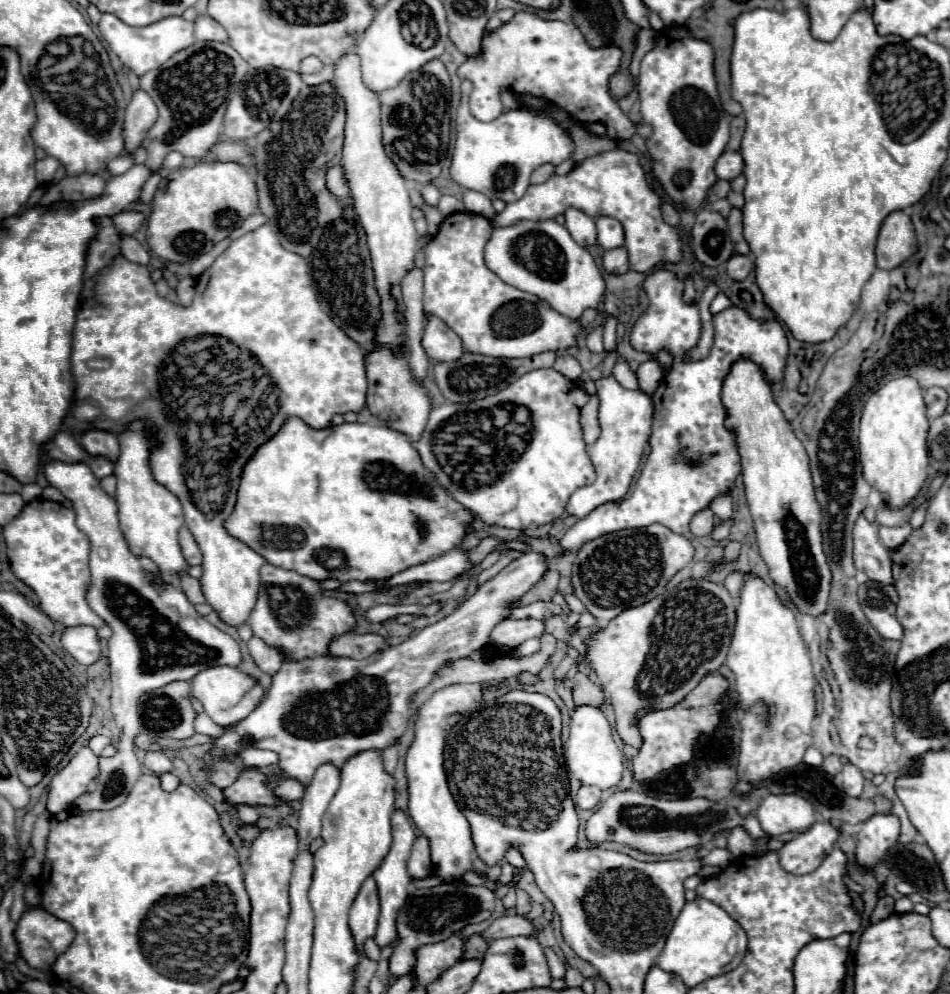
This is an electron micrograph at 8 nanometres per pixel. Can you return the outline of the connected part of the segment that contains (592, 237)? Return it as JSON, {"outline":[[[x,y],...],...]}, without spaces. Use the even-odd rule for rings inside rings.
{"outline":[[[569,207],[565,211],[565,227],[567,231],[571,233],[571,237],[583,245],[583,247],[589,247],[589,245],[595,245],[597,243],[597,231],[595,231],[595,221],[581,213],[579,209],[573,209]]]}

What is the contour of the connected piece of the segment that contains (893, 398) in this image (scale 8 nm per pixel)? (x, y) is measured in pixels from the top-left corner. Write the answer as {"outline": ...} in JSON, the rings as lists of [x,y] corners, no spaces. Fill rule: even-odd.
{"outline":[[[903,375],[887,381],[865,403],[859,431],[859,455],[865,479],[887,499],[891,507],[903,507],[927,479],[927,431],[925,401],[915,377]]]}

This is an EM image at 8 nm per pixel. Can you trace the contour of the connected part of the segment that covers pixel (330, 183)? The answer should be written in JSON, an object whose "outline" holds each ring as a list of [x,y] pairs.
{"outline":[[[331,167],[327,171],[327,187],[337,197],[347,197],[349,195],[349,185],[347,185],[347,179],[345,179],[341,167]]]}

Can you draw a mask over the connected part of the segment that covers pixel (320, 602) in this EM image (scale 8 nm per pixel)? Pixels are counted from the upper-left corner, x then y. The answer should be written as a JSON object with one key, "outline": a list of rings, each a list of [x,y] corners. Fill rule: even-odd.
{"outline":[[[265,563],[261,567],[259,599],[247,625],[267,645],[281,649],[289,661],[309,655],[325,655],[325,639],[329,639],[329,635],[341,635],[341,631],[351,631],[355,627],[355,617],[343,601],[323,597],[317,581],[299,575],[297,571]]]}

